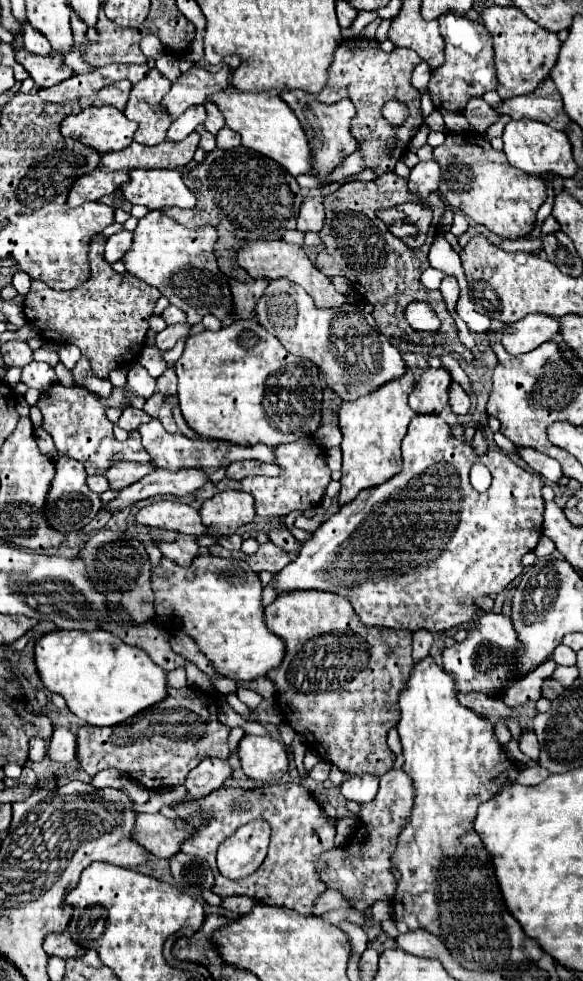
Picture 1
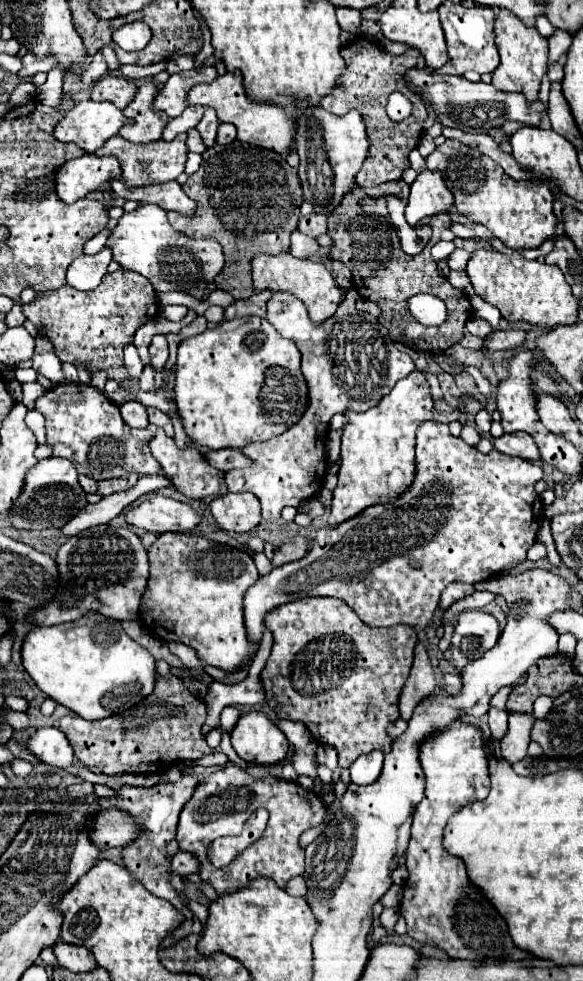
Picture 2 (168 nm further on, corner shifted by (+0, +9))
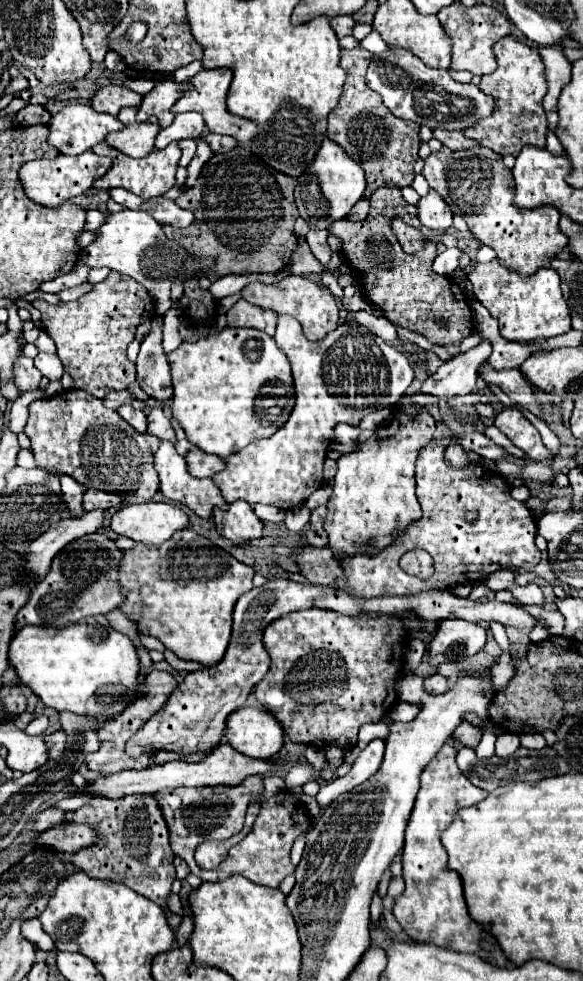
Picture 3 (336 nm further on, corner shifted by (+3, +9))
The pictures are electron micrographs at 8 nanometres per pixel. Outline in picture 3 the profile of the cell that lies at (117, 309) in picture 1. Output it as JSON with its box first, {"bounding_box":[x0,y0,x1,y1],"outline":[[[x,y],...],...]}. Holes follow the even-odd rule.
{"bounding_box":[33,272,155,398],"outline":[[[109,272],[107,280],[75,302],[61,302],[51,306],[35,300],[33,306],[43,314],[43,330],[53,338],[57,356],[65,372],[71,374],[75,388],[103,398],[111,390],[125,390],[135,380],[135,364],[127,358],[127,346],[135,338],[137,324],[151,320],[155,314],[149,292],[131,276]]]}

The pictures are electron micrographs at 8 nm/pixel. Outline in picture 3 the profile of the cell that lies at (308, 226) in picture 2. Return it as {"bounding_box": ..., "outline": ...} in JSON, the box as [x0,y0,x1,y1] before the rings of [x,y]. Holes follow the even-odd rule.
{"bounding_box":[307,230,333,266],"outline":[[[311,230],[311,232],[307,234],[307,244],[309,244],[313,256],[315,256],[323,266],[329,262],[331,254],[333,254],[331,248],[329,248],[329,244],[327,244],[327,236],[329,236],[327,230]]]}

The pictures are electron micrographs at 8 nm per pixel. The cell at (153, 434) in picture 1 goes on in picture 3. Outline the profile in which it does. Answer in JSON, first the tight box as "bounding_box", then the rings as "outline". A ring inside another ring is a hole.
{"bounding_box":[155,442,227,520],"outline":[[[161,442],[157,454],[155,454],[155,470],[159,472],[159,478],[161,478],[161,492],[163,496],[167,496],[169,500],[173,502],[179,502],[187,508],[191,508],[197,516],[201,516],[203,520],[211,518],[213,516],[213,508],[221,508],[221,510],[227,510],[227,502],[223,500],[221,496],[221,490],[213,484],[211,478],[193,478],[189,472],[187,472],[187,466],[185,466],[185,458],[177,454],[175,446],[171,442]]]}

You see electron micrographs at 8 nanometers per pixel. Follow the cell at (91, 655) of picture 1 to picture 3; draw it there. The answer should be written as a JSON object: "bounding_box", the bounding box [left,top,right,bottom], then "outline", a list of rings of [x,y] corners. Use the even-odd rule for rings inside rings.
{"bounding_box":[9,616,139,718],"outline":[[[91,616],[65,628],[23,626],[9,644],[9,664],[47,708],[95,718],[121,714],[135,696],[135,684],[139,682],[133,642],[115,632],[105,616]]]}

